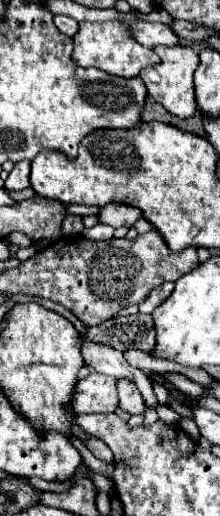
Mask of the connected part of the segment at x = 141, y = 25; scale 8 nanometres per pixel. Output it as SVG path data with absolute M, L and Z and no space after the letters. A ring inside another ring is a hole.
M130 22L130 32L132 36L142 44L142 46L148 46L148 48L154 48L158 44L162 46L176 46L180 40L178 36L166 26L166 24L160 24L160 22Z

